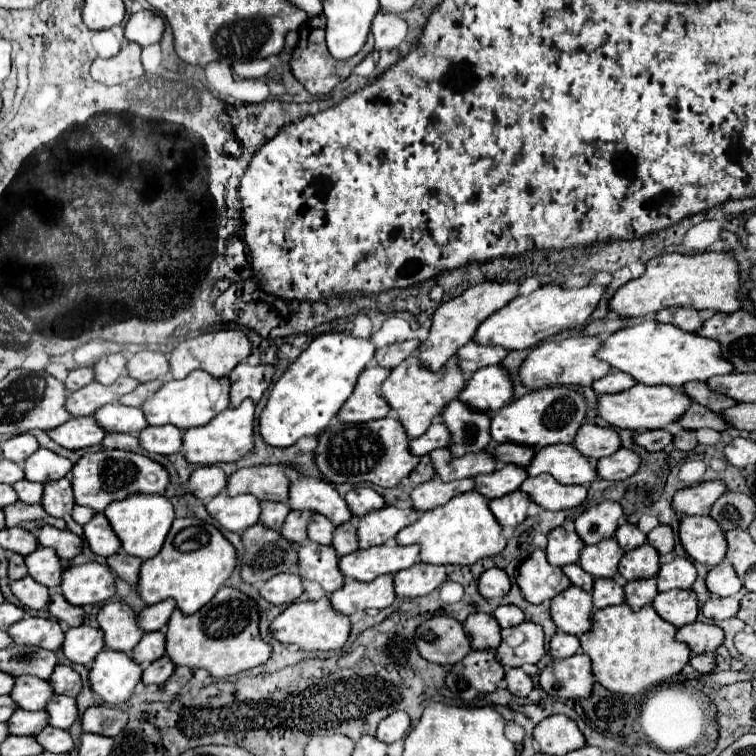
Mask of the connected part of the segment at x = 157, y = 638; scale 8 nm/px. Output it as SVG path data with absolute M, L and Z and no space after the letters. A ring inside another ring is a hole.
M155 631L155 633L145 633L139 641L139 645L135 645L131 659L135 663L139 663L141 667L151 665L155 659L163 657L163 633Z

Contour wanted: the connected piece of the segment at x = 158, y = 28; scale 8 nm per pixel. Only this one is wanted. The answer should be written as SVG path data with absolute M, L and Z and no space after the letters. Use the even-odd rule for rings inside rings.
M137 11L129 17L125 27L125 37L141 47L159 43L165 31L165 23L157 13L151 11Z

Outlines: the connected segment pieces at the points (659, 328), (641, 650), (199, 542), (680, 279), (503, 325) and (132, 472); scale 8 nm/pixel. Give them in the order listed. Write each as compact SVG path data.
M643 319L631 327L623 327L609 335L599 351L597 359L609 363L613 369L631 375L637 383L647 385L645 381L667 381L671 387L685 385L689 381L707 381L715 375L731 373L731 363L719 357L719 343L695 337L695 333L683 333L673 325L657 323L655 319Z
M627 603L621 605L613 605L613 607L605 607L595 611L593 615L593 629L583 633L581 639L581 649L583 653L587 653L593 661L593 675L597 679L597 683L601 683L605 689L609 689L611 693L621 693L621 695L635 695L643 689L647 689L653 683L659 683L663 679L669 679L673 675L677 675L689 661L689 647L685 643L679 643L675 639L677 627L663 621L655 609L651 605L643 607L641 611L631 611Z
M195 517L175 519L171 531L167 533L163 549L153 559L143 561L139 571L137 593L147 605L155 605L165 599L175 599L183 615L193 615L215 597L215 593L233 573L235 563L235 549L217 527L203 523Z
M665 253L653 257L645 265L645 273L639 279L631 279L615 291L609 299L609 309L625 319L639 319L655 315L663 307L689 307L689 309L713 309L733 313L741 307L737 299L739 269L731 253Z
M543 285L527 297L515 297L503 309L487 317L479 325L473 339L479 345L497 345L507 351L531 349L537 343L545 341L547 337L557 335L559 331L583 327L587 317L595 311L603 293L605 293L605 287L601 285L585 285L579 289L565 289L561 285Z
M103 449L97 453L85 453L71 469L71 485L75 503L89 507L93 511L103 511L111 501L125 499L133 493L159 493L163 495L169 485L167 471L151 461L145 455L137 455L131 451L117 451L117 449Z

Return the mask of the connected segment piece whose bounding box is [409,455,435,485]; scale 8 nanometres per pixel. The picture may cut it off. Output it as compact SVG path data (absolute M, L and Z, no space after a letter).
M425 455L425 457L419 461L419 465L411 471L409 481L411 481L413 485L419 485L419 483L425 483L425 481L429 481L429 479L433 479L433 477L435 477L435 471L431 469L431 459Z

